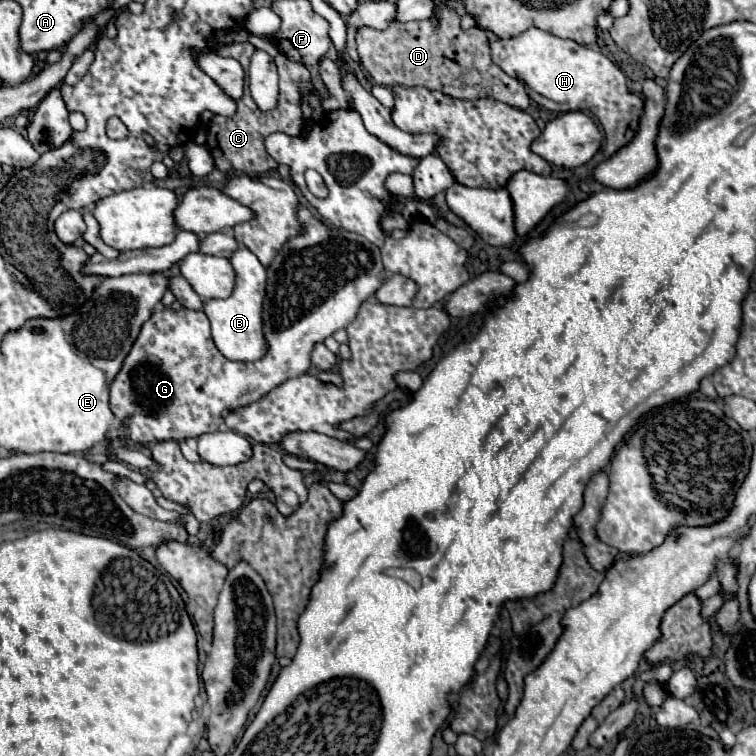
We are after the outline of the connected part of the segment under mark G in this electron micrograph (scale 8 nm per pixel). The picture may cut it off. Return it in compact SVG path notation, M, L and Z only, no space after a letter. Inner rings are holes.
M299 206L299 222L305 228L303 236L289 240L283 250L275 256L267 268L267 296L263 304L263 332L269 344L267 354L257 362L231 362L227 360L211 340L209 320L203 312L195 310L171 310L161 308L151 314L143 324L135 344L131 346L119 374L111 382L111 410L123 422L129 432L129 438L137 444L155 444L161 440L187 440L199 438L207 432L223 430L225 414L257 402L267 392L279 384L301 376L311 366L311 350L317 342L323 342L333 332L347 328L357 312L361 302L379 290L385 282L387 272L381 262L381 252L375 244L363 236L339 228L329 228L317 220L309 208Z

